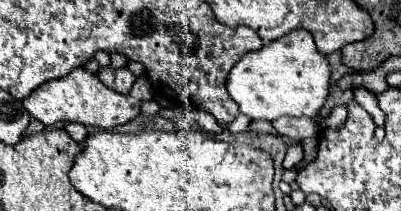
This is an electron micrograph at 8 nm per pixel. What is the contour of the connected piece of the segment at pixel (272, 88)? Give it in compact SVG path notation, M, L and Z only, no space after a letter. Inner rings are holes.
M293 29L287 35L283 35L277 41L271 41L269 45L263 45L259 51L253 51L245 55L229 73L227 79L227 91L237 101L239 111L245 113L249 119L267 119L273 121L277 117L289 115L289 117L315 117L319 109L323 107L327 93L329 93L329 79L331 79L331 67L327 59L317 51L313 37L305 29Z

